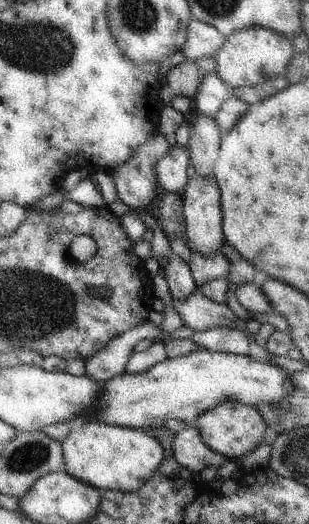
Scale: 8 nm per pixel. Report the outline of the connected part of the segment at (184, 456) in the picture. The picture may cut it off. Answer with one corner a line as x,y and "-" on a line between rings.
186,426
179,434
175,435
171,444
174,452
173,458
179,463
180,469
198,475
207,467
222,467
230,461
229,457
212,451
201,438
197,426

